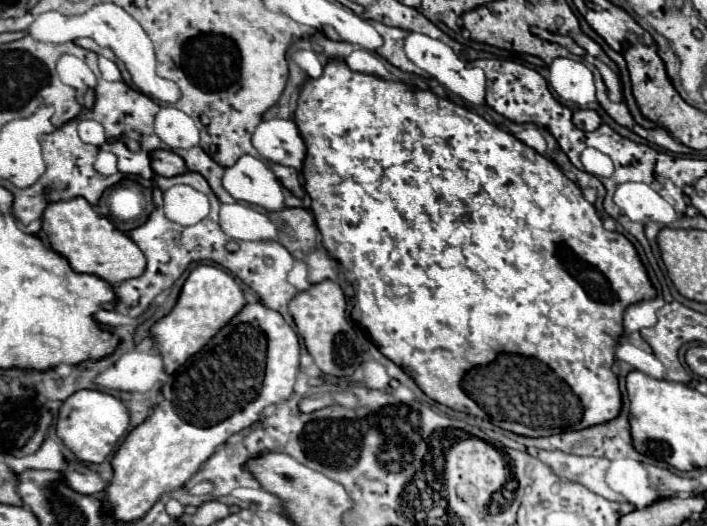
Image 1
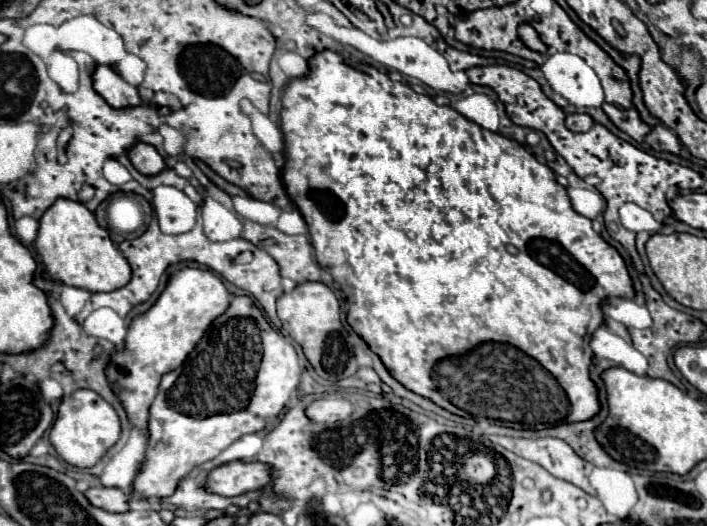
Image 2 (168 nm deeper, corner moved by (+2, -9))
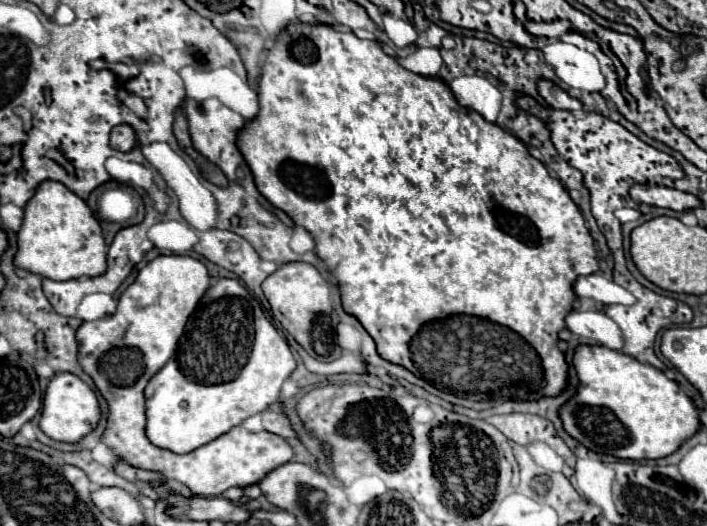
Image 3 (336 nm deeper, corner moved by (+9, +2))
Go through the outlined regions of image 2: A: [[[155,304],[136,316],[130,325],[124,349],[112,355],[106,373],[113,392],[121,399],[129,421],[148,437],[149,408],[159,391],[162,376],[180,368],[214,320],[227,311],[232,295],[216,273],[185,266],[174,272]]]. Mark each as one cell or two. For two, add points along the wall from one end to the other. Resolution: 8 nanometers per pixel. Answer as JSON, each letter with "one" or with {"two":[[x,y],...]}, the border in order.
{"A":"one"}

